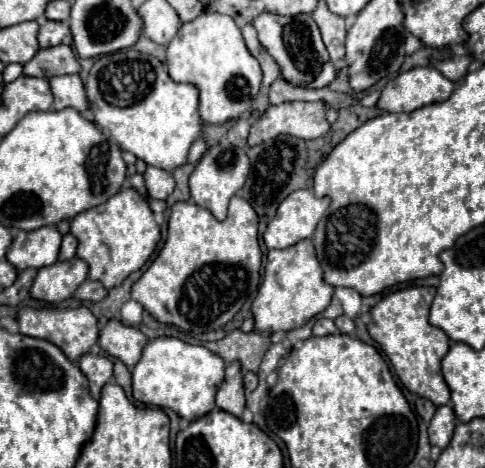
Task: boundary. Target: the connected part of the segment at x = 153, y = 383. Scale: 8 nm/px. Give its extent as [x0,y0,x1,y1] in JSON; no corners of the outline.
[132,336,224,420]

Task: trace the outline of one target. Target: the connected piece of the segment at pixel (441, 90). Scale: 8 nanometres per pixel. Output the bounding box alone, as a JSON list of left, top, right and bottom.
[376,66,454,112]

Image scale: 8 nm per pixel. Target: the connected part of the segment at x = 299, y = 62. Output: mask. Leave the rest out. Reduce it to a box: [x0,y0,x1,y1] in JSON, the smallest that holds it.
[254,12,330,86]

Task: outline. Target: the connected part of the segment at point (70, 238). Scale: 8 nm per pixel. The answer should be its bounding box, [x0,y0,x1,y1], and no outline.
[58,234,78,260]

